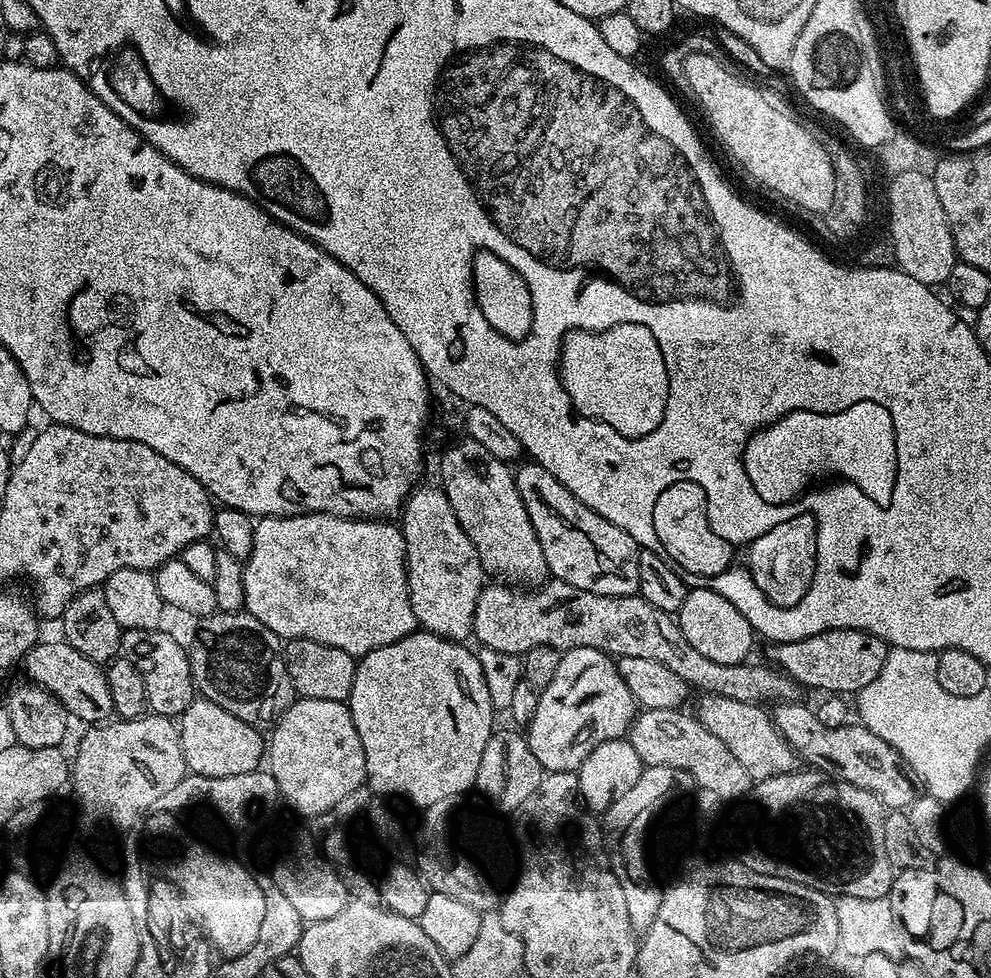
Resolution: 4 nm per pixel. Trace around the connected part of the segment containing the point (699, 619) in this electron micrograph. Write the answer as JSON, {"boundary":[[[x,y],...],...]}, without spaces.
{"boundary":[[[692,588],[686,594],[678,613],[678,623],[682,634],[686,634],[686,642],[694,646],[694,650],[723,664],[742,664],[749,659],[752,652],[754,633],[750,622],[742,618],[742,610],[734,606],[734,602],[726,602],[722,594],[709,588]]]}

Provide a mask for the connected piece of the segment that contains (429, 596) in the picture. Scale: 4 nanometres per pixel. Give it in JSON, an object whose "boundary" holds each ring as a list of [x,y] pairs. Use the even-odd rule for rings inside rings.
{"boundary":[[[424,487],[413,488],[402,509],[410,606],[423,631],[464,642],[469,639],[467,636],[473,635],[474,610],[478,606],[480,591],[486,587],[486,573],[480,565],[478,550],[474,550],[474,542],[466,538],[466,530],[462,530],[444,489]]]}

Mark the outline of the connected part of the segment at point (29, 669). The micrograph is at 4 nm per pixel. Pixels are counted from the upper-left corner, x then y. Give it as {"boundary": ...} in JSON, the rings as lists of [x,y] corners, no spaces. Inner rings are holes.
{"boundary":[[[37,642],[28,651],[22,661],[22,667],[33,685],[45,688],[46,691],[58,697],[69,717],[88,722],[104,722],[113,715],[108,673],[99,663],[84,657],[65,642],[59,644],[44,644]]]}

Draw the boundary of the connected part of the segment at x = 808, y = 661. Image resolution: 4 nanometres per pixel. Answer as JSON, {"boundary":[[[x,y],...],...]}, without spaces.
{"boundary":[[[832,628],[829,632],[814,634],[810,638],[785,644],[773,643],[769,648],[772,649],[769,650],[767,659],[775,667],[795,680],[801,689],[817,688],[820,694],[858,694],[866,686],[870,686],[870,682],[874,682],[878,674],[882,674],[882,666],[890,651],[889,645],[885,644],[881,636],[853,628]]]}

